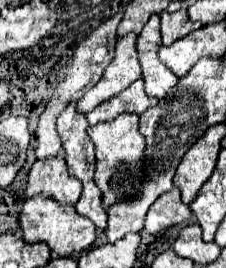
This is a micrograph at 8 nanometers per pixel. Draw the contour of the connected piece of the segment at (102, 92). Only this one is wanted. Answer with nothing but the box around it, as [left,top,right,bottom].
[76,33,142,113]

